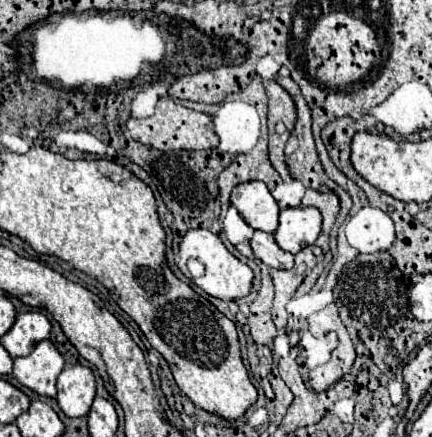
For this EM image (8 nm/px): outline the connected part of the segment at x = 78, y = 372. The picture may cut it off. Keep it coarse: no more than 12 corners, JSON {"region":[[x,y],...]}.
{"region":[[66,366],[58,376],[58,406],[86,416],[96,396],[90,368]]}

